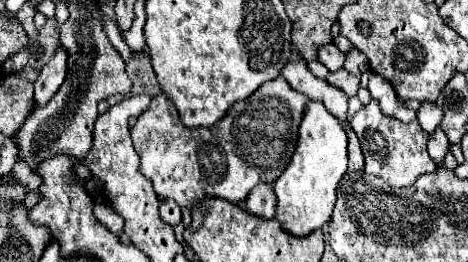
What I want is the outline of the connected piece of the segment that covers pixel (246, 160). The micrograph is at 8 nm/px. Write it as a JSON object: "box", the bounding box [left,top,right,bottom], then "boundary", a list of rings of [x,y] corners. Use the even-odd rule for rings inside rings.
{"box":[130,75,308,207],"boundary":[[[280,75],[272,79],[270,83],[264,83],[248,99],[234,103],[228,109],[228,113],[210,129],[204,129],[204,127],[188,129],[182,125],[174,103],[164,93],[158,93],[152,99],[148,111],[144,111],[138,117],[138,123],[130,129],[134,149],[142,161],[140,169],[152,181],[154,191],[160,197],[170,197],[180,207],[190,207],[208,197],[222,197],[230,203],[240,205],[248,197],[254,185],[262,181],[274,183],[280,177],[282,169],[286,169],[286,165],[290,163],[290,157],[294,153],[294,145],[298,139],[298,119],[302,117],[302,109],[306,101],[308,97],[294,91],[286,83],[286,79]]]}

